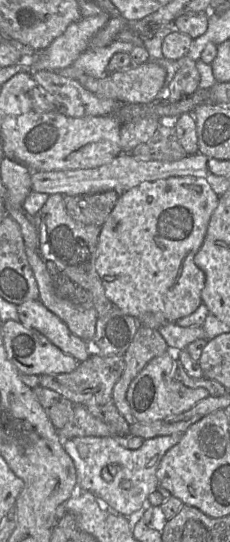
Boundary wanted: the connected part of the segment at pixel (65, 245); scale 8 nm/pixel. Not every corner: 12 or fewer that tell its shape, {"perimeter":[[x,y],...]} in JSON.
{"perimeter":[[64,195],[33,216],[38,252],[92,296],[114,304],[96,271],[101,226],[75,221]]}

